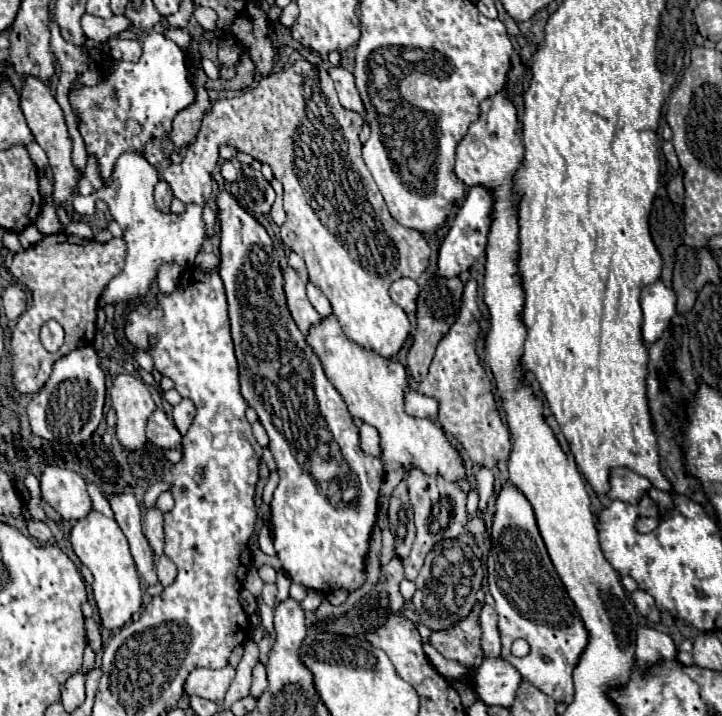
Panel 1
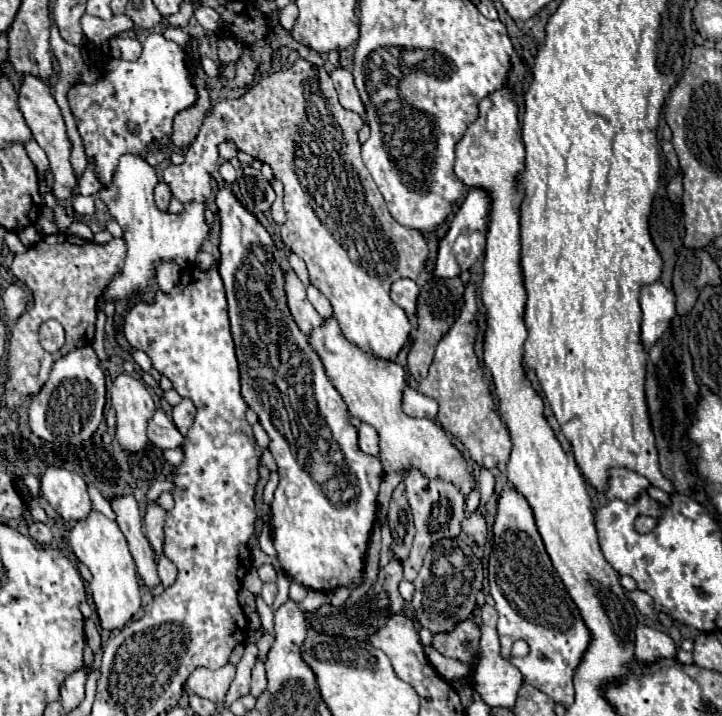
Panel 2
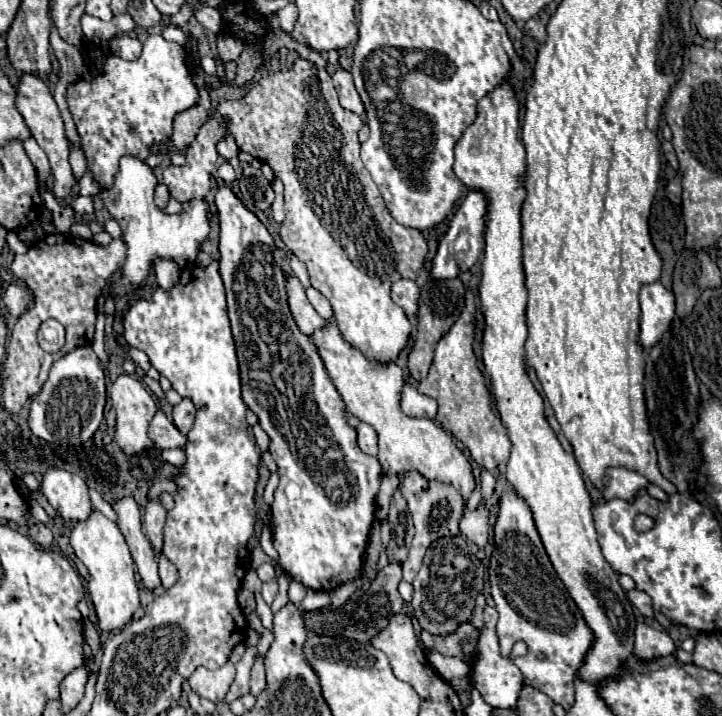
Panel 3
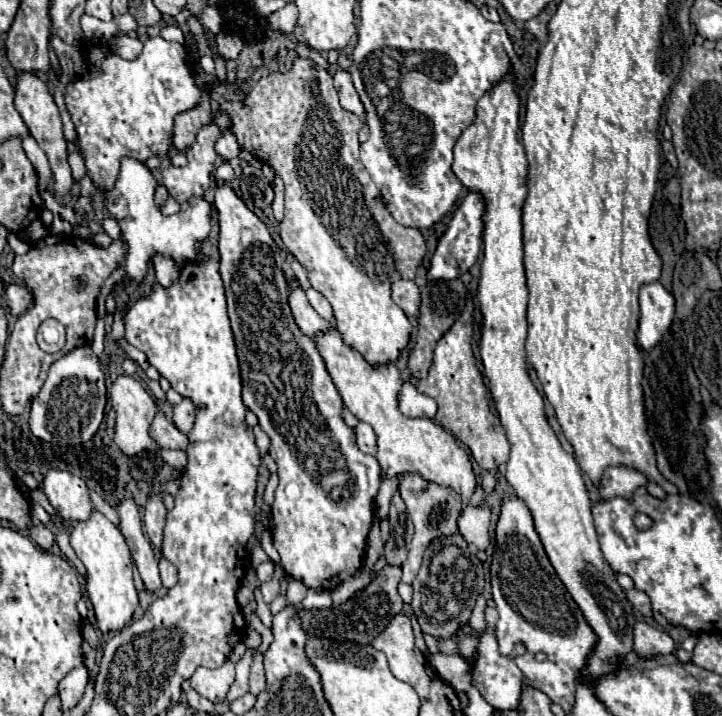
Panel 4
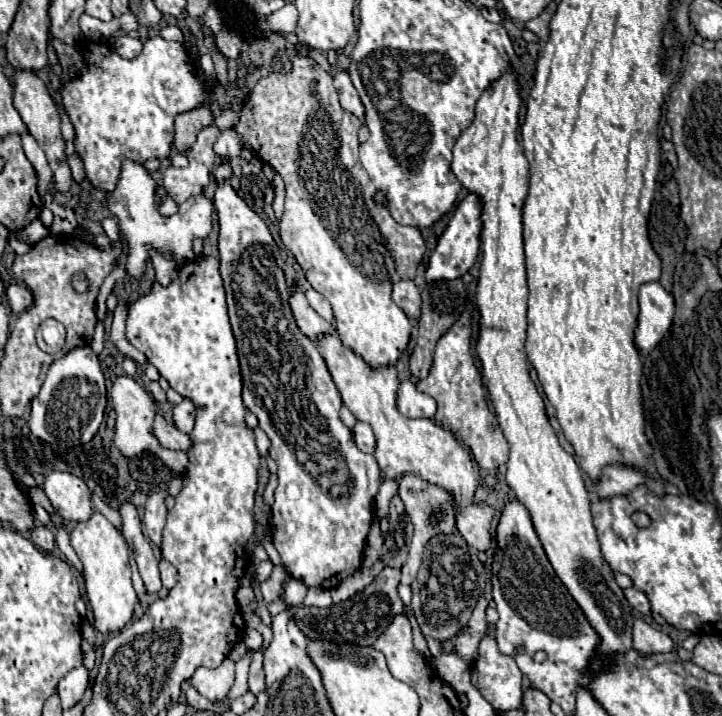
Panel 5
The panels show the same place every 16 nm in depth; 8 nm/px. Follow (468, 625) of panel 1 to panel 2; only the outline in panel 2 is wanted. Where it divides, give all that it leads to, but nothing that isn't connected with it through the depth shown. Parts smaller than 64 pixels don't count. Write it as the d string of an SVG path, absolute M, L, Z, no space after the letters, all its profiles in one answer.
M478 606L466 620L456 624L456 628L452 628L450 632L432 634L432 646L442 656L456 658L470 668L474 668L480 662L480 648L478 648L480 626L474 622L476 610L478 610Z

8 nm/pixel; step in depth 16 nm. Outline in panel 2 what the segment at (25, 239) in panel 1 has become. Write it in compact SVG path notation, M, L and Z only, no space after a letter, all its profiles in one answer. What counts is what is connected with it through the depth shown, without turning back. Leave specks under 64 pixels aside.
M28 226L26 230L22 230L22 232L18 234L18 238L20 238L20 242L28 248L28 246L36 244L36 242L42 238L42 234L36 230L36 226Z

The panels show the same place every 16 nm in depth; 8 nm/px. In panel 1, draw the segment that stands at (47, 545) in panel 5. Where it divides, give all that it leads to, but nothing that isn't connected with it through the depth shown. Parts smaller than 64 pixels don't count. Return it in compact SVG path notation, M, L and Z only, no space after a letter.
M24 518L24 522L26 522L28 534L30 534L34 540L38 540L38 542L50 542L52 532L50 532L50 528L48 528L44 522L32 520L32 518Z

